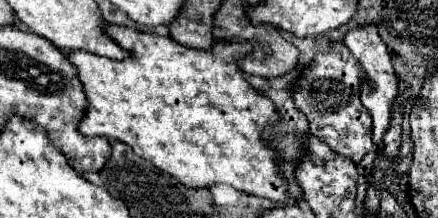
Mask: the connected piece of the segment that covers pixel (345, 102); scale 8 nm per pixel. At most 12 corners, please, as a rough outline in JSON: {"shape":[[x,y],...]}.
{"shape":[[340,43],[294,81],[310,133],[356,164],[372,141]]}

